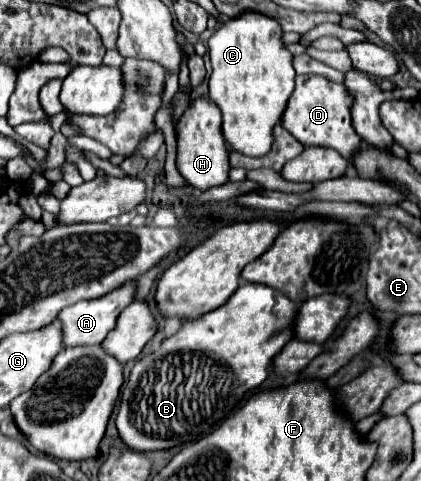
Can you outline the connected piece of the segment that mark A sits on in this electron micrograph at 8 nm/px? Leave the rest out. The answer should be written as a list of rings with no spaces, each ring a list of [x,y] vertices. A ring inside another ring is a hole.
[[[126,284],[124,288],[118,288],[116,292],[110,292],[108,296],[96,298],[96,300],[82,300],[68,308],[64,308],[58,314],[58,320],[62,324],[62,342],[64,346],[94,346],[100,344],[106,334],[112,330],[118,314],[134,300],[134,284]]]

